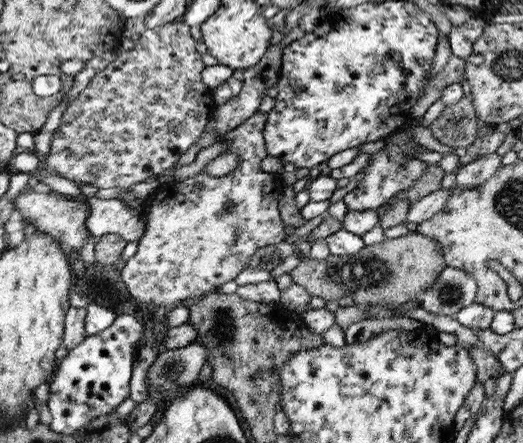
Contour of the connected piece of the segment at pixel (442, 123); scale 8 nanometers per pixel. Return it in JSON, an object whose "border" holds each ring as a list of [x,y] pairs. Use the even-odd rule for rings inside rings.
{"border":[[[472,95],[463,98],[452,105],[446,105],[441,115],[431,126],[432,139],[451,146],[451,148],[466,148],[478,136],[477,116],[472,103]]]}

